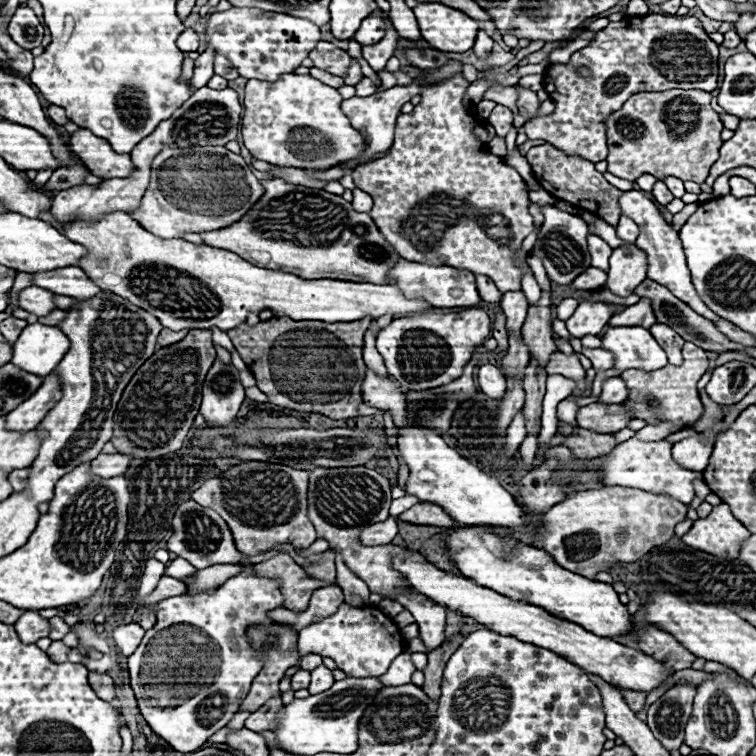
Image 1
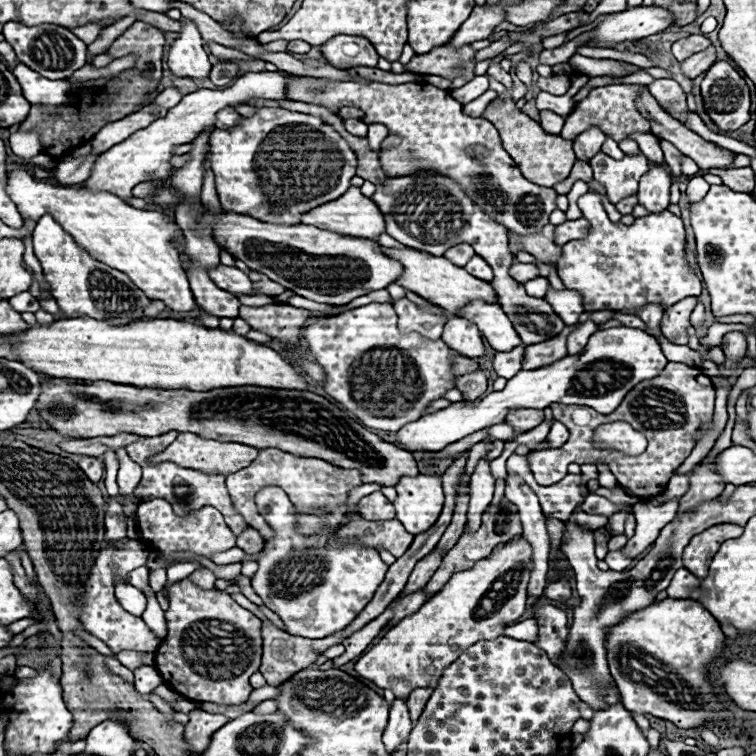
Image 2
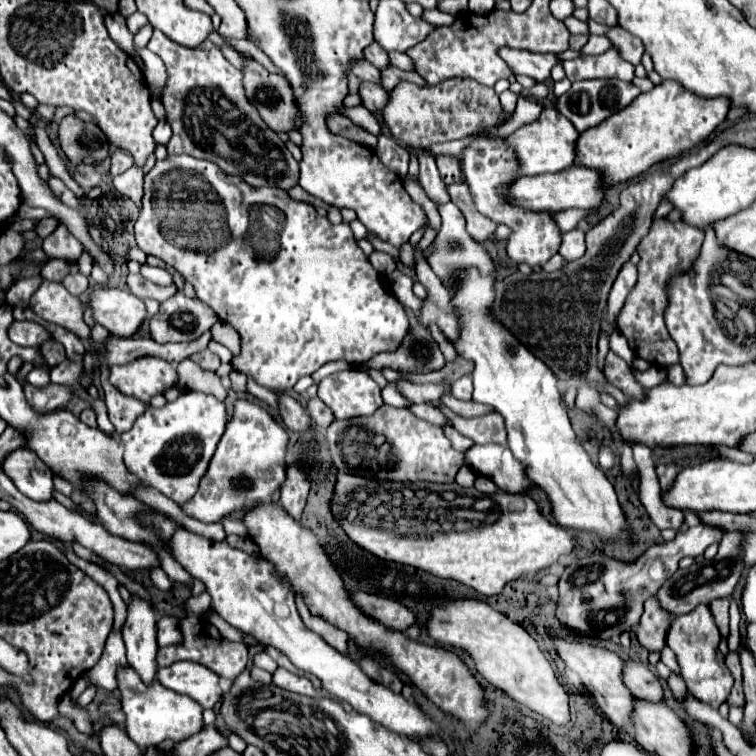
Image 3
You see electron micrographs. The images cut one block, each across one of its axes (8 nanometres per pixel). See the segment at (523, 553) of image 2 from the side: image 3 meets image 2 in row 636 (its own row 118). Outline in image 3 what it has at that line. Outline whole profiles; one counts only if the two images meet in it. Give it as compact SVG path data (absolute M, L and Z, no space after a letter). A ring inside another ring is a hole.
M450 78L438 86L416 86L400 82L388 92L390 98L382 108L382 118L392 136L412 150L424 150L436 142L460 140L474 134L480 126L492 126L500 112L500 100L494 88L482 86L470 78Z

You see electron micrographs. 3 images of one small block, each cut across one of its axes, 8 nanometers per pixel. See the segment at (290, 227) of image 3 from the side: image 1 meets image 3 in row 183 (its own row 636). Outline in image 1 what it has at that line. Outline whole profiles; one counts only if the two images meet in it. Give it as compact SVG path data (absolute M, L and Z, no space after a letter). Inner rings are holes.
M248 564L238 576L228 578L214 592L172 596L158 604L158 622L146 632L138 650L128 656L130 686L136 694L140 714L156 736L166 740L176 752L188 754L202 748L214 732L228 724L238 712L238 704L248 694L252 680L262 670L262 652L256 652L256 648L250 646L246 628L254 624L270 624L272 620L266 612L280 608L282 600L278 582L254 576L252 564Z

